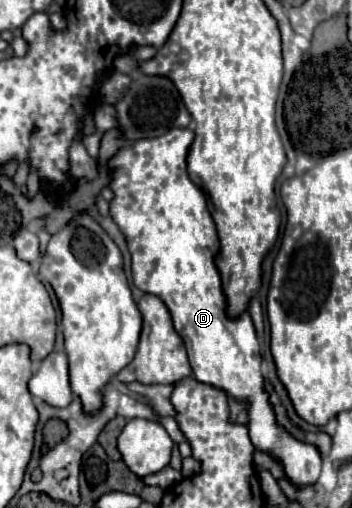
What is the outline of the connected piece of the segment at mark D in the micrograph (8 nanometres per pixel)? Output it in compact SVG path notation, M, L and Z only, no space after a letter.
M172 128L160 138L122 146L106 162L112 174L108 186L114 192L110 216L126 238L132 256L134 286L160 296L168 306L174 328L186 344L196 380L222 388L236 400L250 402L248 430L252 444L278 458L294 484L308 486L320 476L320 452L312 444L292 438L276 424L274 410L264 392L260 342L250 314L236 318L236 322L224 314L224 294L220 294L220 274L216 274L214 264L218 250L216 226L208 214L204 192L192 184L186 172L186 154L192 138L192 128Z

